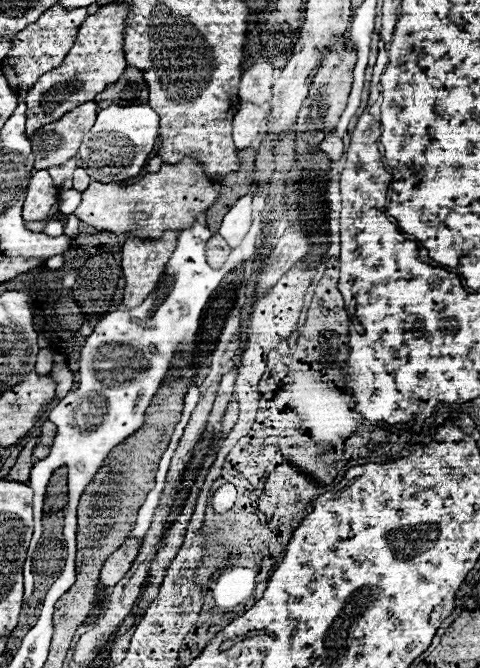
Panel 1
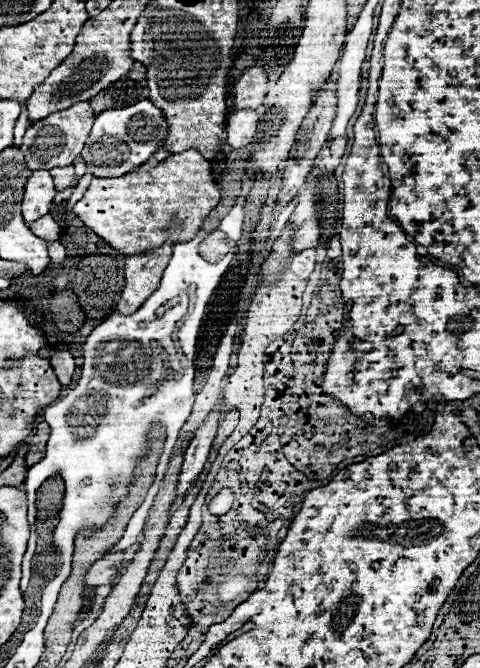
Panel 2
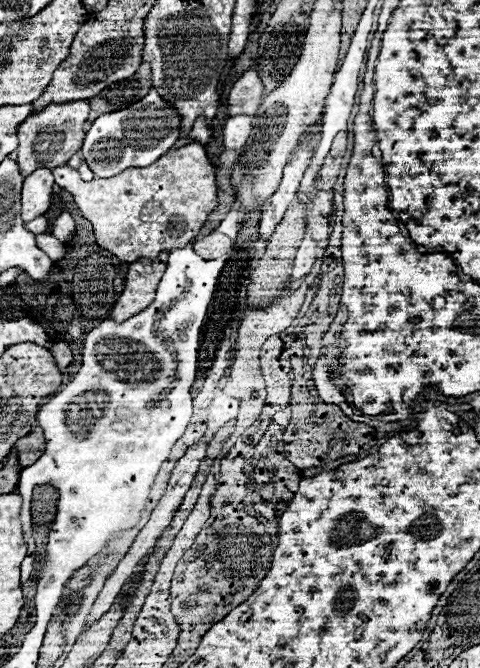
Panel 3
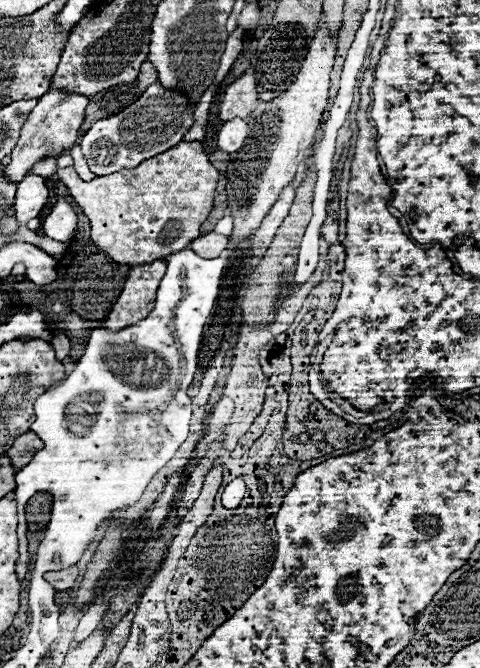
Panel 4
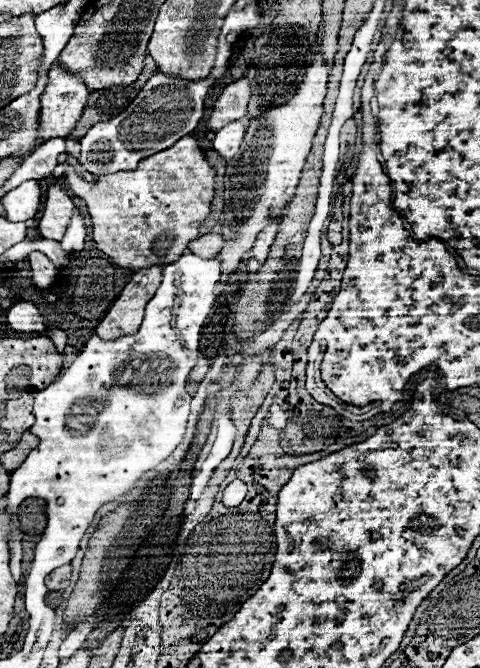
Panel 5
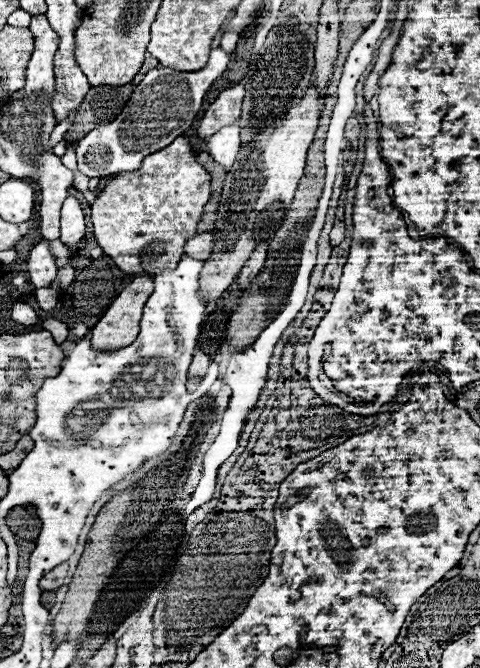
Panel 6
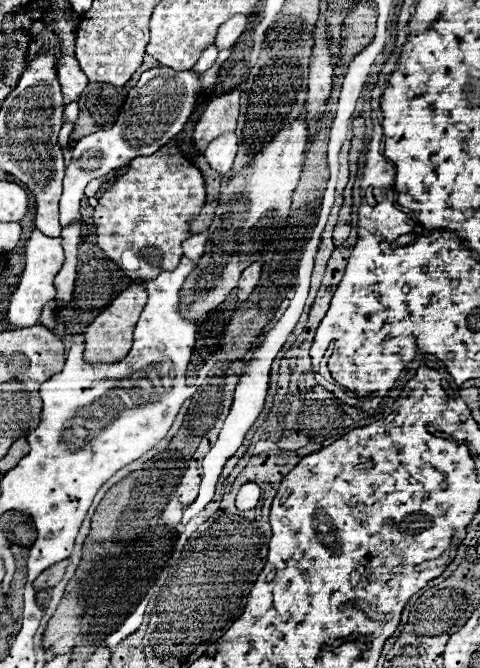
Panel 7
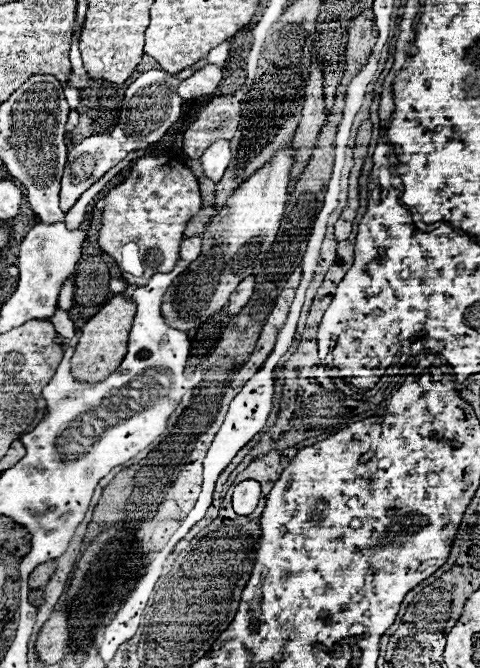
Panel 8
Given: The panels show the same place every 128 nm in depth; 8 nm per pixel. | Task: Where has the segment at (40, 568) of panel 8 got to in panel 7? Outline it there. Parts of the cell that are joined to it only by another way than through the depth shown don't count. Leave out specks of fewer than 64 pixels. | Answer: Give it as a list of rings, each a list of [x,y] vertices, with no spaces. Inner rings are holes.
[[[62,560],[62,562],[56,562],[52,564],[50,568],[46,568],[36,580],[34,580],[34,588],[36,590],[46,590],[46,588],[52,588],[54,584],[58,584],[64,576],[64,570],[68,566],[68,560]]]

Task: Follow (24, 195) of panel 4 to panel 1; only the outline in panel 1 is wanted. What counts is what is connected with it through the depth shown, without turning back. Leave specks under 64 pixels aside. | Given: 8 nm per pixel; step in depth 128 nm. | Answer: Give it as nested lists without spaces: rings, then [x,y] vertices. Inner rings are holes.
[[[36,170],[32,174],[24,206],[22,206],[22,218],[26,222],[46,220],[52,204],[56,202],[58,188],[52,184],[52,178],[48,176],[48,170]]]

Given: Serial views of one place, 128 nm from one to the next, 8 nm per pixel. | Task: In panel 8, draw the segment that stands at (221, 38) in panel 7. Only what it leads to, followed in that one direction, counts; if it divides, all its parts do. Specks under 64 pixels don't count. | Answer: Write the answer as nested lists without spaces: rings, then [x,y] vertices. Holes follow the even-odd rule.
[[[222,42],[214,50],[210,50],[210,54],[206,56],[208,64],[214,64],[218,68],[224,68],[226,66],[226,60],[228,60],[228,48],[230,48],[230,42]]]

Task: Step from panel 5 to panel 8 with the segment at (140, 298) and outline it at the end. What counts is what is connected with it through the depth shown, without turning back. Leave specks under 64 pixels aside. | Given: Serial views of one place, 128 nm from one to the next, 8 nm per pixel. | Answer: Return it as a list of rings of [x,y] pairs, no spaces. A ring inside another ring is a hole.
[[[114,296],[112,300],[108,300],[82,328],[80,332],[80,342],[76,344],[74,356],[70,358],[70,368],[72,368],[72,376],[78,382],[102,382],[106,380],[124,360],[126,356],[126,338],[132,326],[132,318],[134,318],[134,302],[124,298],[124,296]]]

